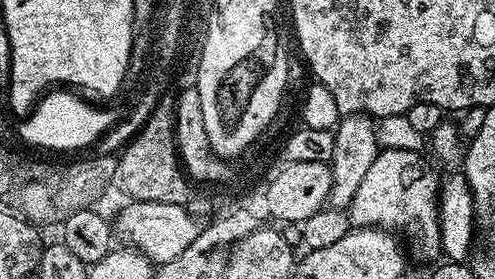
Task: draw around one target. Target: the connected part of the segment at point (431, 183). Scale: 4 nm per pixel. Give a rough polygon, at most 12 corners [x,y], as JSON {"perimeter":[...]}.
{"perimeter":[[382,149],[348,216],[301,222],[307,250],[354,227],[414,229],[439,256],[439,170],[421,152]]}

